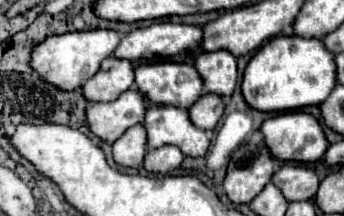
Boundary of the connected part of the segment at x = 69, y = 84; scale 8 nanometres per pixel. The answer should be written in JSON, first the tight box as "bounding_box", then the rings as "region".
{"bounding_box":[31,29,121,91],"region":[[[91,29],[91,31],[53,35],[41,41],[37,49],[33,49],[31,65],[35,73],[43,73],[45,81],[49,81],[51,85],[71,91],[71,89],[81,87],[87,79],[91,79],[99,71],[101,61],[115,53],[119,41],[121,41],[121,33],[113,29]]]}

